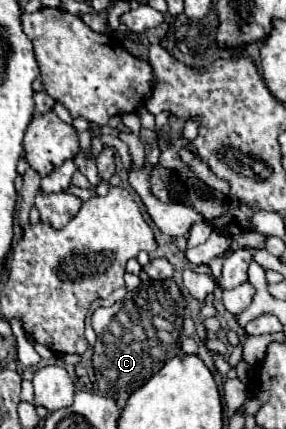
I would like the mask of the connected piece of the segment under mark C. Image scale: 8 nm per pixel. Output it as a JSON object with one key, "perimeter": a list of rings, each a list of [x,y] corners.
{"perimeter":[[[143,279],[135,291],[111,307],[99,307],[93,313],[93,329],[97,333],[93,369],[99,393],[113,397],[123,409],[127,397],[155,375],[169,359],[181,353],[183,327],[183,295],[173,279]]]}

